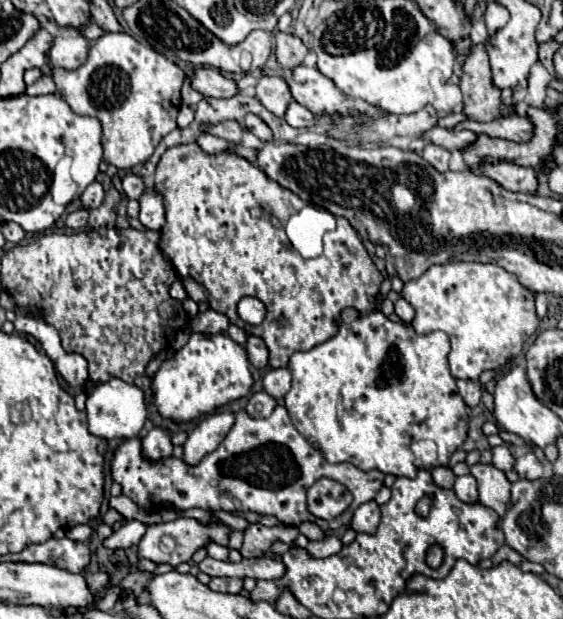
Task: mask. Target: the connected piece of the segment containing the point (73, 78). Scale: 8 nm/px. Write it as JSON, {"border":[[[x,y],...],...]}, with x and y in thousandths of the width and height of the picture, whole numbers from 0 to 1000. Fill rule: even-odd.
{"border":[[[213,52],[213,55],[185,55],[185,58],[178,58],[178,61],[167,68],[167,74],[160,78],[160,87],[156,87],[153,103],[146,103],[146,107],[135,110],[135,113],[96,110],[92,126],[96,126],[96,132],[99,132],[103,152],[124,168],[124,174],[128,174],[135,184],[171,187],[171,191],[181,197],[181,239],[185,239],[185,262],[188,262],[188,265],[202,265],[202,268],[213,271],[213,275],[234,275],[238,268],[256,265],[256,262],[274,249],[274,242],[277,242],[277,236],[284,233],[284,226],[288,226],[295,216],[302,216],[306,210],[316,207],[316,204],[313,204],[313,184],[316,184],[316,174],[320,174],[320,142],[323,142],[323,136],[327,136],[327,113],[323,113],[320,107],[313,107],[309,100],[302,100],[295,90],[281,87],[263,68],[245,68],[238,58],[231,58],[231,55],[224,55],[224,52]],[[188,132],[195,132],[199,142],[192,142]]]}

